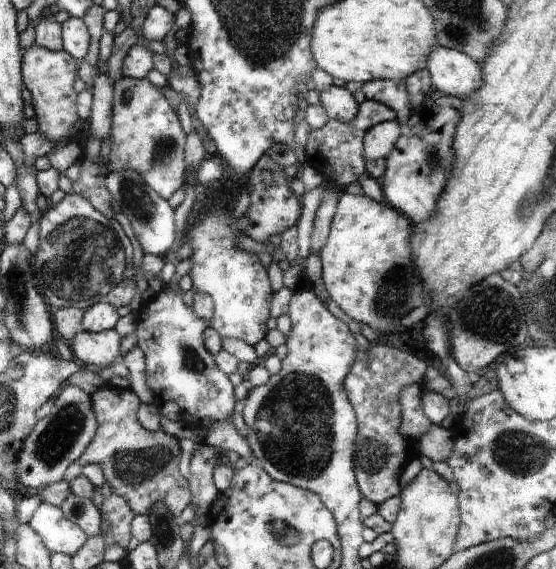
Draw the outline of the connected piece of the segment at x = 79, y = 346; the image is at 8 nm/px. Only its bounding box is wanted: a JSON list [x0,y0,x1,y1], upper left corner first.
[72,329,123,369]

